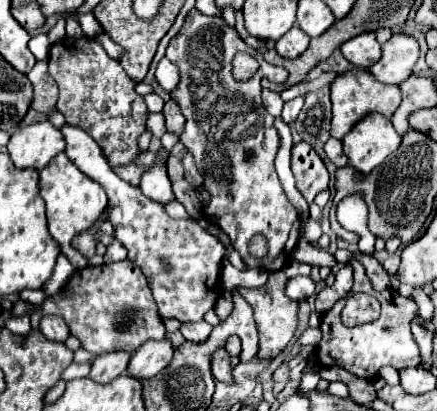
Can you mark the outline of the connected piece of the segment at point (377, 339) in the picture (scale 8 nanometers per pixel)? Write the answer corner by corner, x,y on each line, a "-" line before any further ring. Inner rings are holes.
357,259
349,261
351,267
355,267
355,285
353,291
357,293
373,293
375,297
381,297
381,317
375,323
367,323
367,325
357,325
357,327
345,327
341,323
341,309
343,309
343,301
337,301
329,311
325,311
321,315
321,331
323,331
323,339
317,345
317,359
323,367
333,367
333,365
341,365
347,371
355,373
357,377
363,379
375,379
379,369
383,365
391,365
395,369
401,367
417,367
421,363
421,353
419,353
419,345
415,343
413,335
411,335
411,319
417,311
417,305
409,305
409,301
405,301
405,297
401,297
399,293
387,289
383,293
375,293
371,289
371,281
365,275
363,265

